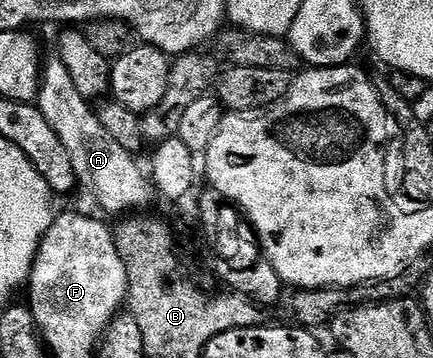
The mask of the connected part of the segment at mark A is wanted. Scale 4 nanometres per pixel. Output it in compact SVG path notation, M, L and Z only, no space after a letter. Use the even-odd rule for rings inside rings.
M56 55L46 56L41 71L41 87L37 90L35 102L43 111L43 119L55 127L55 135L59 135L63 147L67 147L67 155L71 155L71 167L75 167L75 175L82 186L93 192L93 197L109 213L129 215L141 211L152 197L155 190L150 178L137 166L138 158L128 153L111 135L107 135L107 127L99 123L94 106L79 95L71 75L61 58Z

